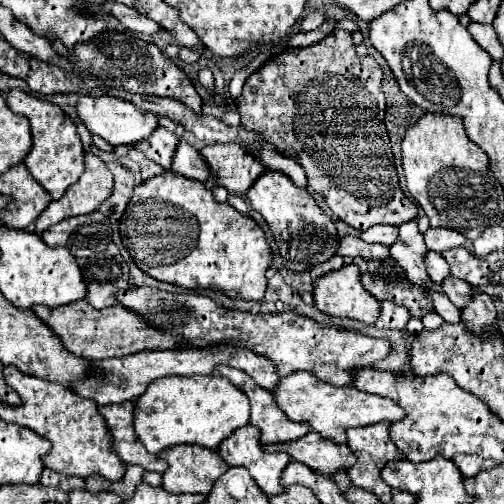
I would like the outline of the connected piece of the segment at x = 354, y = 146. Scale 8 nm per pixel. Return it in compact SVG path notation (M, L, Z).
M334 30L324 40L306 48L286 48L276 58L270 58L244 84L238 98L238 112L246 130L260 132L272 144L280 144L284 152L296 156L296 162L306 170L308 190L324 196L332 212L356 230L366 230L374 224L392 224L414 220L416 204L402 192L394 164L392 142L384 124L386 96L382 90L382 68L372 56L358 56L350 32Z

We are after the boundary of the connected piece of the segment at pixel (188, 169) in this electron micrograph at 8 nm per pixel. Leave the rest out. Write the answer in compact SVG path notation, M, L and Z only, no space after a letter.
M180 140L172 158L172 166L170 172L198 180L198 182L206 182L208 180L208 168L204 164L204 160L200 158L198 150L194 146L190 146L186 140Z

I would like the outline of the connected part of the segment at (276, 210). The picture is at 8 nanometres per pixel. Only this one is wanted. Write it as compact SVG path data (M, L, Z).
M266 170L248 188L246 198L252 204L252 208L260 212L268 222L274 240L280 248L280 254L284 258L284 264L290 270L300 272L334 256L336 240L338 240L334 220L322 212L322 208L316 204L316 200L308 190L296 188L292 180L288 180L288 176L284 176L282 172Z

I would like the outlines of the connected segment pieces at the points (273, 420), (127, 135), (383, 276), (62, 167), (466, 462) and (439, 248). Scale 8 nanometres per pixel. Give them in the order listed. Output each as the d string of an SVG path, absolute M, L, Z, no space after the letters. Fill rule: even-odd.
M230 366L218 368L218 374L230 378L250 398L250 404L252 404L250 424L260 428L262 444L290 442L290 440L298 440L300 436L308 434L308 430L310 430L308 424L290 420L280 410L280 406L276 404L274 396L268 390L260 388L248 374L240 372L238 368L230 368Z
M80 96L78 104L76 104L76 112L80 116L80 120L86 124L86 128L92 134L98 134L100 138L104 138L108 144L136 144L140 140L144 140L144 136L152 134L156 128L156 114L152 112L144 112L140 108L136 108L130 100L124 98L116 98L116 96Z
M358 256L354 258L354 264L360 268L364 288L376 300L390 300L394 304L406 306L416 318L422 318L426 312L434 310L428 294L406 278L396 260L366 260Z
M14 88L8 92L6 104L12 112L26 116L32 126L34 144L32 144L30 154L24 158L26 168L36 178L36 182L48 190L48 194L54 200L60 200L64 196L66 188L72 186L74 182L78 182L78 176L84 172L84 150L82 150L82 142L76 132L76 124L62 112L60 106L38 100L34 96L22 92L20 88Z
M460 454L460 456L454 456L452 462L456 462L456 466L460 468L460 472L466 476L466 478L472 478L476 476L478 472L482 470L488 470L492 466L496 466L494 460L486 460L486 458L480 458L480 456L470 456L470 454Z
M428 228L424 232L424 240L426 240L426 246L436 252L444 252L466 244L466 238L460 232L450 228Z

